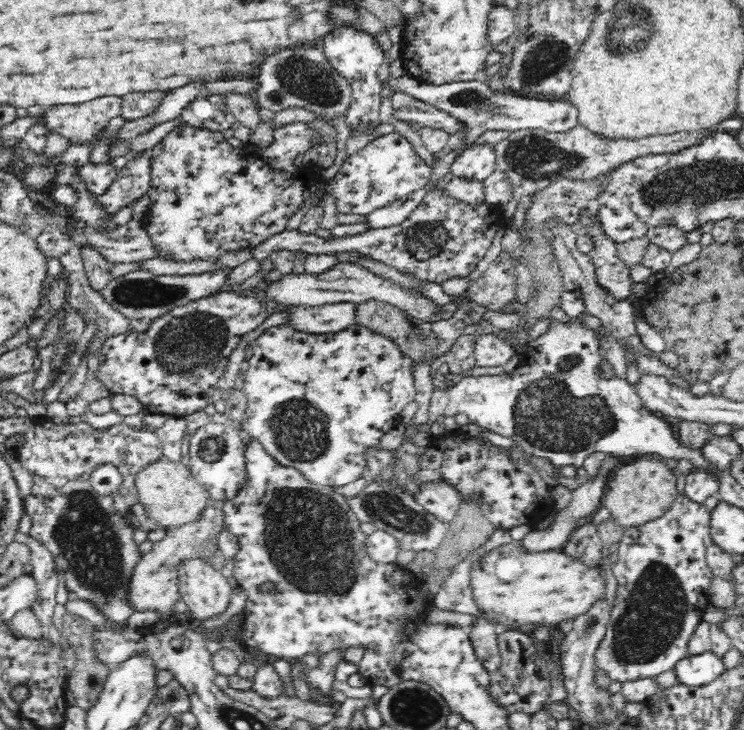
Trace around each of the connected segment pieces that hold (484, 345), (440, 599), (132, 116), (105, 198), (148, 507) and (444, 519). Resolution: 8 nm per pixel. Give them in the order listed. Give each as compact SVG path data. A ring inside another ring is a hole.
M496 332L478 336L474 352L474 366L478 368L500 368L515 355L512 346L508 345L508 340Z
M466 558L455 566L451 575L445 580L438 596L433 600L435 607L446 612L470 614L479 618L478 605L475 604L474 597L470 596L470 585L467 584L469 574L470 559Z
M162 91L132 92L120 97L120 114L126 121L135 121L153 115L161 105Z
M142 150L129 155L129 161L118 172L118 178L106 194L100 195L100 202L106 211L117 213L134 202L148 196L152 187L153 154Z
M164 457L152 463L142 464L134 474L134 488L138 493L146 514L162 527L178 526L191 519L198 518L200 510L206 506L209 492L199 483L188 466L180 461L172 462Z
M432 484L415 498L426 513L438 520L438 523L448 526L459 511L459 500L454 494L454 489L447 488L444 484Z

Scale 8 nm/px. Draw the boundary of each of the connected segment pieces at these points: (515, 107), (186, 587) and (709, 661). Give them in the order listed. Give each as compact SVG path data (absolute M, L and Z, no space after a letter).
M388 63L378 69L378 81L382 87L390 88L392 94L404 93L422 102L435 106L438 110L447 112L455 119L463 121L468 127L468 144L474 144L488 130L522 130L526 128L541 128L546 132L561 133L578 126L577 114L566 99L560 101L545 101L538 99L522 99L508 92L493 92L487 83L471 81L454 81L446 84L430 84L410 74L392 76Z
M190 556L180 560L175 568L175 574L179 595L189 606L189 617L193 622L212 618L222 613L233 596L235 588L232 588L228 578L222 575L221 568L198 556Z
M709 651L689 655L680 660L673 668L673 672L678 685L688 688L704 688L704 686L710 686L725 672L725 666L723 660Z

